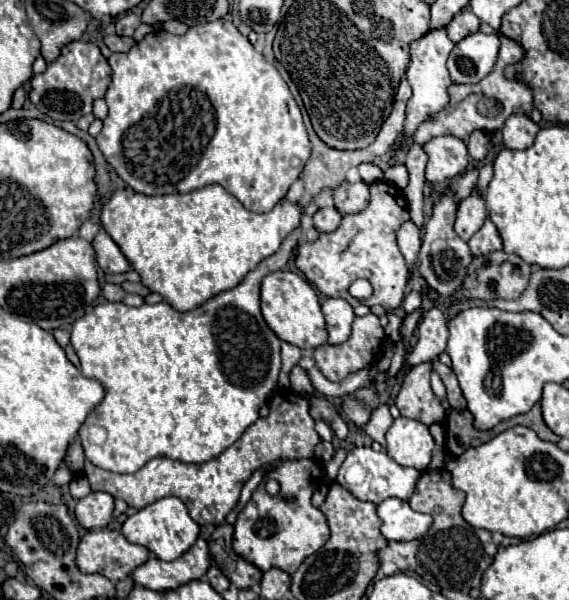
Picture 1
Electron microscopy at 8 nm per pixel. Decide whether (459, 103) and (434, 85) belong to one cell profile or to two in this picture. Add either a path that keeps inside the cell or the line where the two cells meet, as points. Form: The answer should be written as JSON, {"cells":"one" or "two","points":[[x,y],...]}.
{"cells":"two","points":[[412,137],[422,123],[433,120],[438,113],[441,113],[449,105],[450,98],[447,90],[453,84]]}

